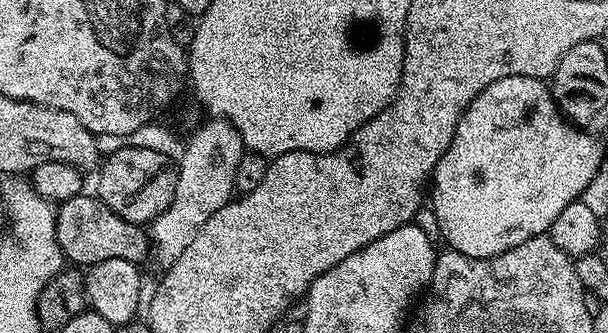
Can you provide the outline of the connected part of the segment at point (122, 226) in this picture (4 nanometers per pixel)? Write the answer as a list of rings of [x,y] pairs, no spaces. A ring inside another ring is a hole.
[[[81,195],[59,202],[56,211],[58,247],[73,266],[97,265],[106,259],[126,259],[137,263],[150,253],[150,237],[141,226],[122,219],[95,195]]]

